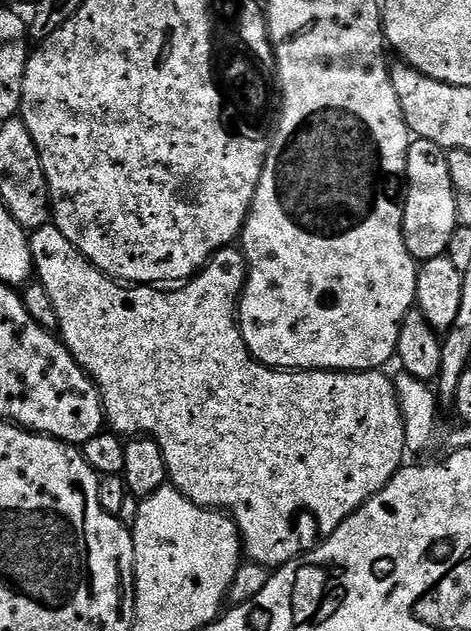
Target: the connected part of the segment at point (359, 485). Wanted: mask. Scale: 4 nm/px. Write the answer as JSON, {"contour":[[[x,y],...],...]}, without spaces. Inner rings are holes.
{"contour":[[[55,225],[40,227],[31,232],[28,240],[34,275],[50,293],[54,301],[54,313],[58,313],[58,335],[74,361],[92,378],[100,401],[104,406],[107,426],[121,437],[147,437],[153,439],[162,449],[171,486],[194,501],[200,507],[210,507],[232,516],[240,530],[242,551],[251,562],[275,569],[289,563],[297,555],[311,551],[328,538],[358,508],[375,497],[395,477],[404,459],[406,440],[402,429],[402,413],[398,409],[396,385],[391,378],[379,371],[293,371],[273,369],[257,363],[244,346],[238,322],[238,300],[244,289],[248,273],[248,262],[244,260],[239,246],[223,247],[213,253],[201,271],[175,289],[161,289],[156,285],[125,285],[108,278],[85,257],[66,237],[62,237]]]}

